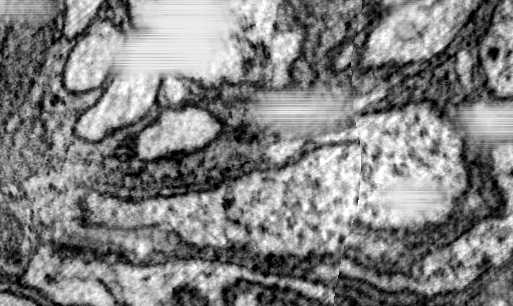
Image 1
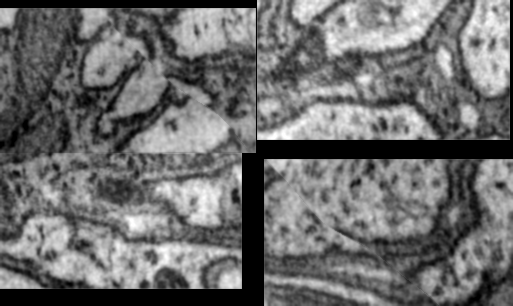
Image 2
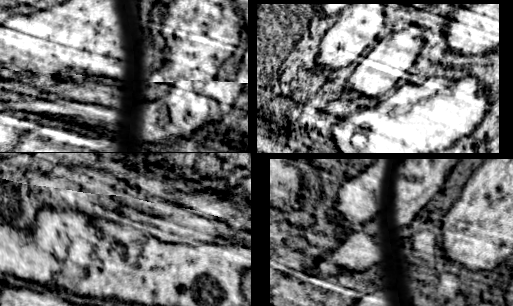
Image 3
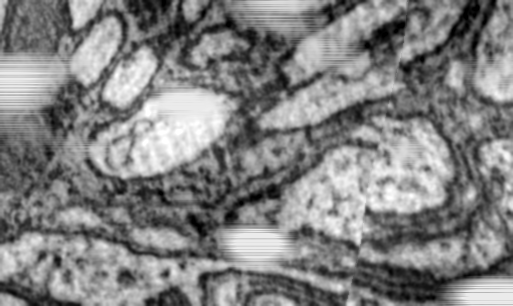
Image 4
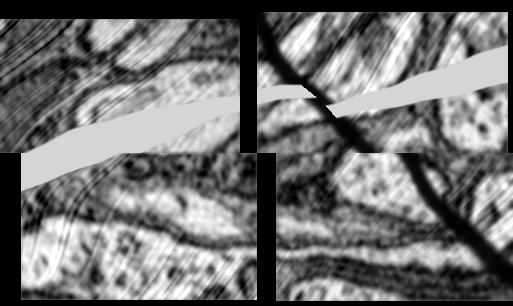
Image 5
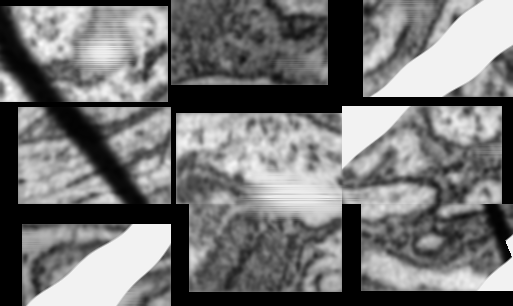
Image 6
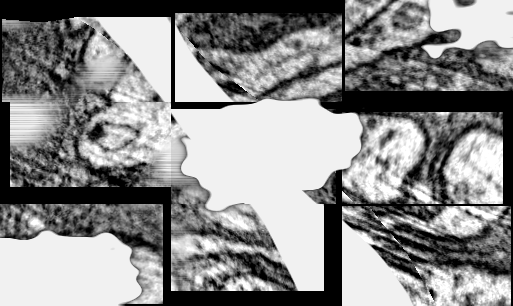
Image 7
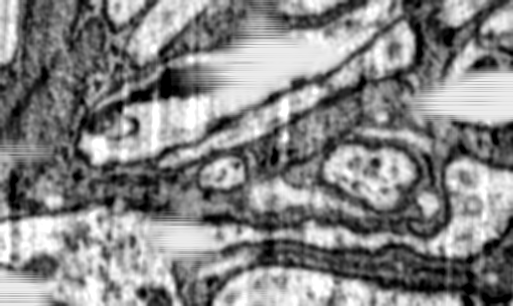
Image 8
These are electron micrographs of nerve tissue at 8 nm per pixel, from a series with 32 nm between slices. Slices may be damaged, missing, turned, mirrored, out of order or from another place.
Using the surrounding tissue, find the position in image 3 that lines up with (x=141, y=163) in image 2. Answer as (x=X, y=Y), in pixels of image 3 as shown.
(x=143, y=168)

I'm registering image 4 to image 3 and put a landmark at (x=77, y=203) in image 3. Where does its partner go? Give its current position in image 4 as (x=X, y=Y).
(x=62, y=228)

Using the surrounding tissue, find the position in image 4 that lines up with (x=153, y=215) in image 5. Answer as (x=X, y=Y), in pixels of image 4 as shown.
(x=115, y=227)

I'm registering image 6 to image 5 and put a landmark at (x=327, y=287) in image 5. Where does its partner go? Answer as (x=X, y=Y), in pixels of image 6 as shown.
(x=7, y=84)

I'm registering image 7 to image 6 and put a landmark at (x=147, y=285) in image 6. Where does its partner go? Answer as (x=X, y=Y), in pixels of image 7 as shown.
(x=227, y=267)

